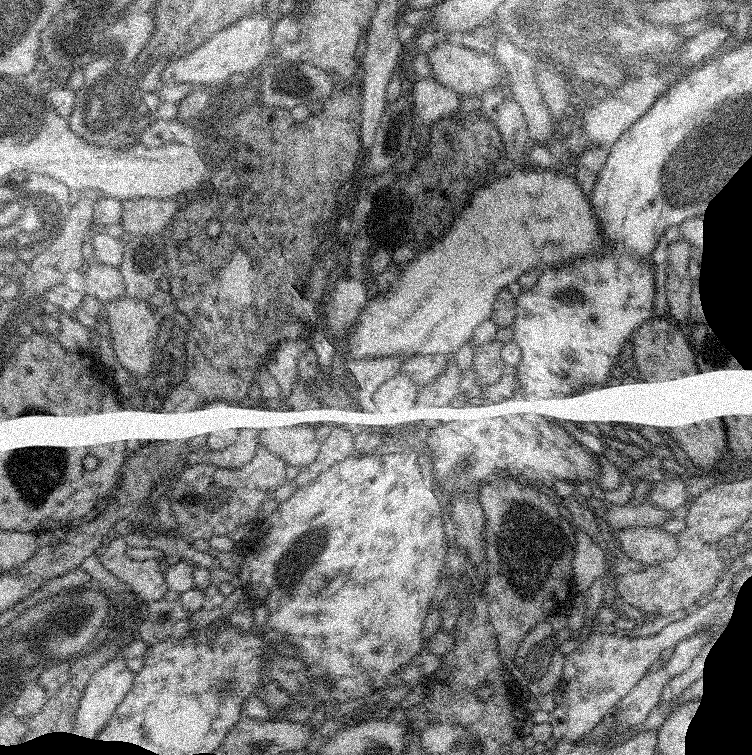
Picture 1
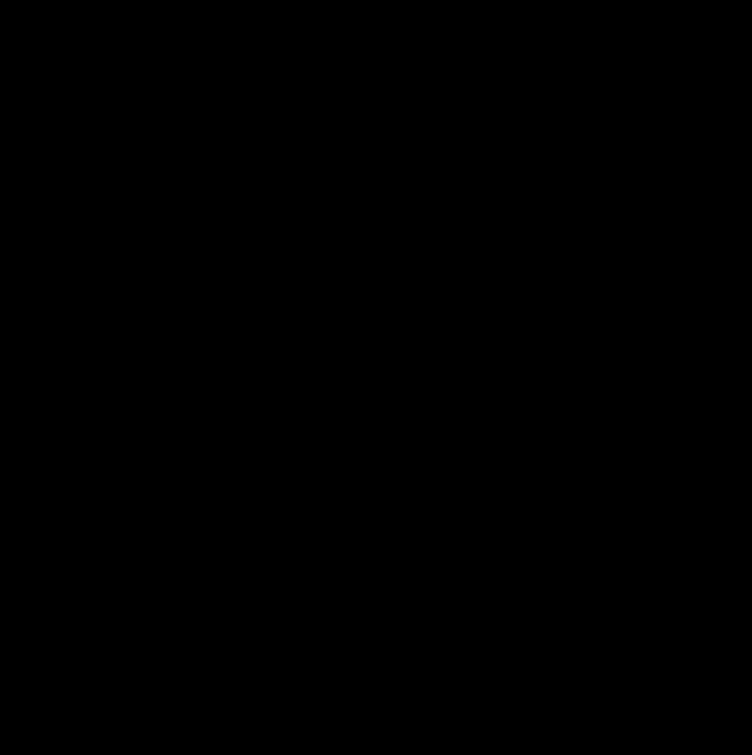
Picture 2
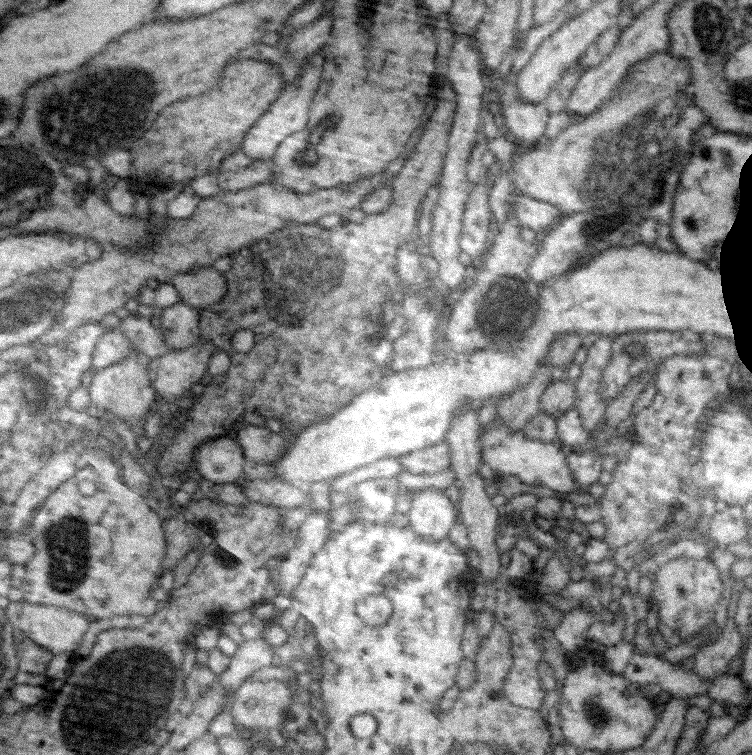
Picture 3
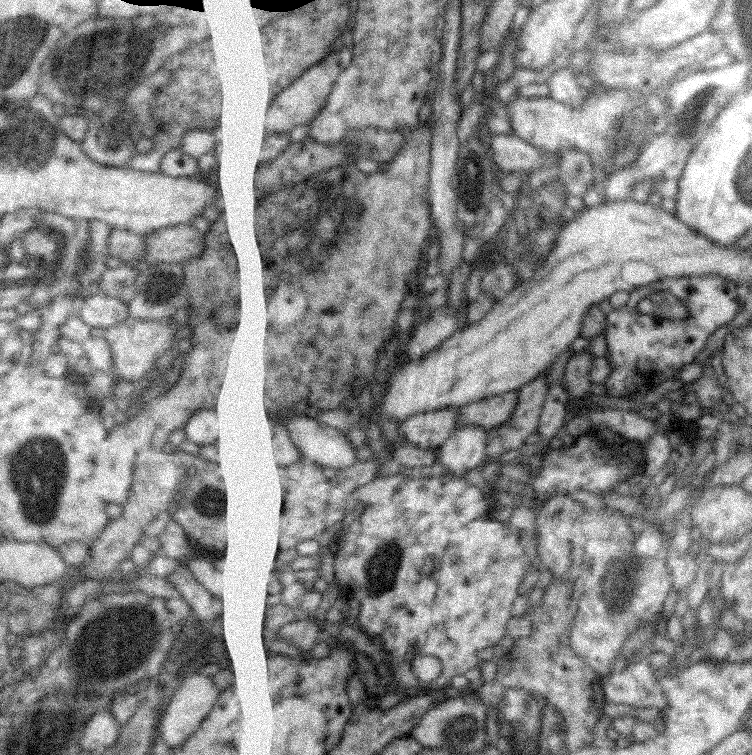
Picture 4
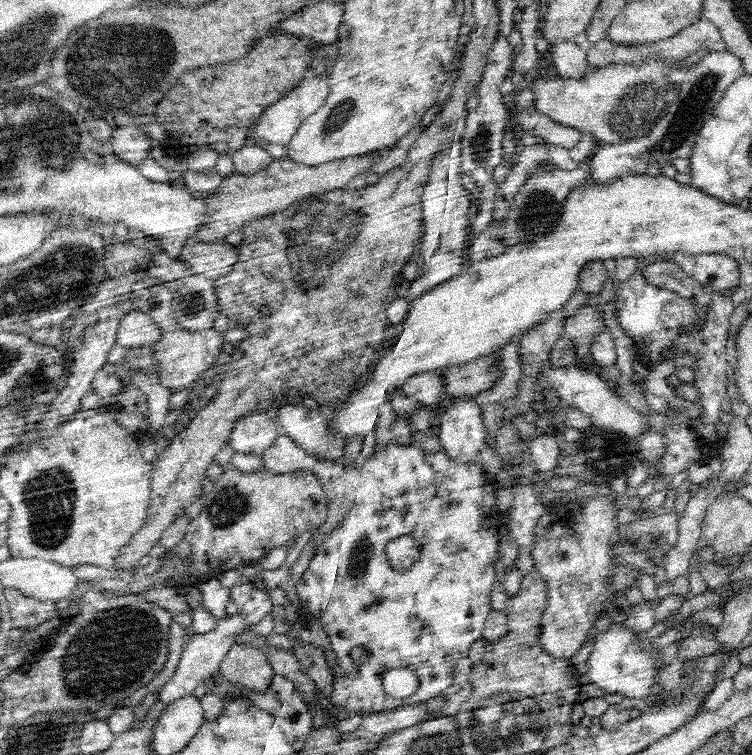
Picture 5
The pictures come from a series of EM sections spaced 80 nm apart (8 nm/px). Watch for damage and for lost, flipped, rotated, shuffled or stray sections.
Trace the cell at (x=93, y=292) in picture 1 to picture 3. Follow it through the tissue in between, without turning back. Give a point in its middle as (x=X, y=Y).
(x=112, y=347)

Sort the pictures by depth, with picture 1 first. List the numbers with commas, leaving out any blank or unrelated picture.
1, 4, 5, 3

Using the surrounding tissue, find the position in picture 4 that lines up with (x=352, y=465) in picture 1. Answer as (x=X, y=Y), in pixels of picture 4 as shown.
(x=398, y=479)

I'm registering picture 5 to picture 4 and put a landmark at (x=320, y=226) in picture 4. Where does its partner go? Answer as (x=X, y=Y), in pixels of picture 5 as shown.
(x=314, y=237)

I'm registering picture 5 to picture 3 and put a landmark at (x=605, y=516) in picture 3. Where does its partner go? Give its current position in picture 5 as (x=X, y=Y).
(x=648, y=450)

